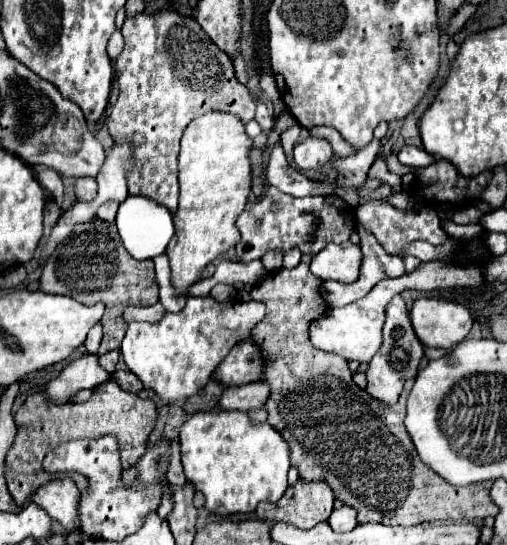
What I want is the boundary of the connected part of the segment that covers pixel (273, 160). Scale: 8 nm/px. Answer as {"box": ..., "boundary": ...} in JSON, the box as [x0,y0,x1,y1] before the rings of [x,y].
{"box":[266,145,334,197],"boundary":[[[278,145],[272,147],[270,153],[270,163],[266,167],[266,181],[280,189],[282,193],[288,193],[292,197],[306,197],[306,195],[334,195],[334,185],[318,185],[316,181],[308,179],[302,175],[298,169],[292,169],[290,163],[286,161],[286,155]]]}

